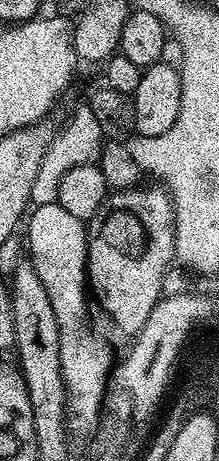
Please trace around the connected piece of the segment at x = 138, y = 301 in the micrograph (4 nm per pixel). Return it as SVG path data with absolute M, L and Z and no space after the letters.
M135 185L115 190L107 194L105 201L96 209L96 213L88 220L86 228L86 274L88 287L98 298L102 311L114 322L114 327L122 335L133 337L148 321L148 313L163 298L162 282L166 279L166 270L170 262L175 262L174 254L174 203L170 200L170 192L161 185L142 187Z

